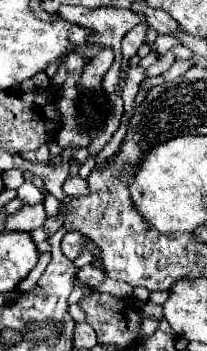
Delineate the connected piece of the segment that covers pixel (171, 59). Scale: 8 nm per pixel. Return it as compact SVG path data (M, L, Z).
M168 51L168 53L162 55L162 57L158 57L158 61L146 70L146 78L152 77L152 75L162 75L162 73L166 73L166 71L174 65L175 59L175 55L172 51Z

